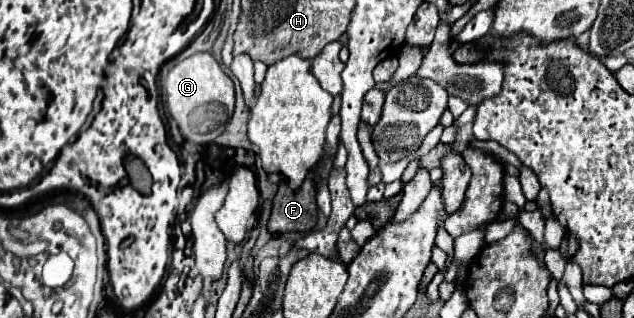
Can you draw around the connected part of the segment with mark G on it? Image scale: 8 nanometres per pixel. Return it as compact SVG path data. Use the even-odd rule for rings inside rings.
M195 53L189 59L177 63L167 75L167 107L171 117L179 123L179 129L187 141L195 143L213 143L227 127L227 121L235 109L235 91L233 81L223 73L219 61L213 53ZM219 95L231 95L231 105L219 103ZM211 97L217 103L209 103Z

